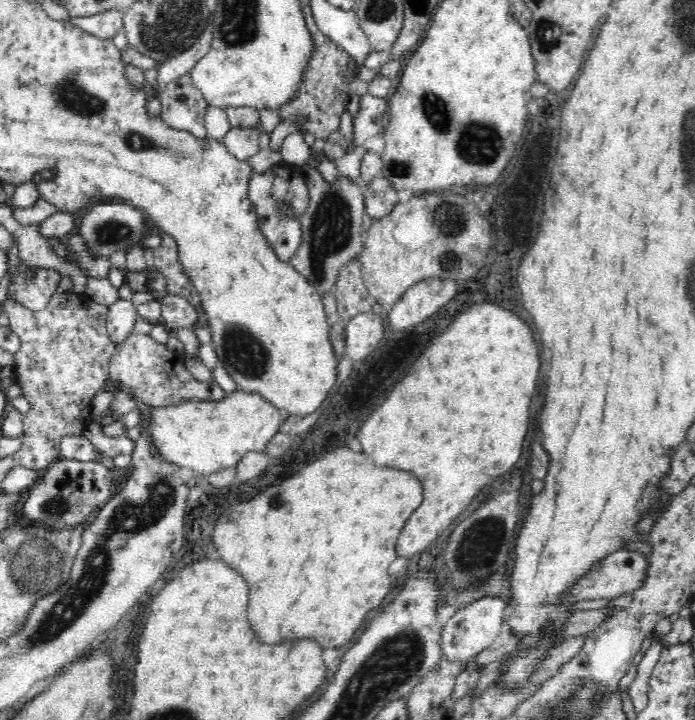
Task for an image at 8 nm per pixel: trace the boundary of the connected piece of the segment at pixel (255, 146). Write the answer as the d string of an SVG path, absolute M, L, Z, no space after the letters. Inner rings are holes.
M260 126L231 127L222 142L234 157L248 161L260 150L261 142L258 138L261 131Z

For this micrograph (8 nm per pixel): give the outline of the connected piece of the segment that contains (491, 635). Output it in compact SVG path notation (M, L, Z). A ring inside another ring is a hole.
M482 598L470 606L456 612L443 628L440 646L445 660L452 662L472 663L474 657L488 648L496 638L504 624L505 601L501 598Z

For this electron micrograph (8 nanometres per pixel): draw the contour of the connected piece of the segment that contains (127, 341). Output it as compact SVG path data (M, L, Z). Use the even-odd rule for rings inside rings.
M133 332L123 340L120 350L109 358L109 380L117 382L122 390L131 393L136 402L142 404L173 405L186 399L213 401L226 395L218 384L194 378L184 365L185 357L158 343L150 334Z

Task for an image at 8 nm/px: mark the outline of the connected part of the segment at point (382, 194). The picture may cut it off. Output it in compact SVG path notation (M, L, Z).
M384 176L370 180L362 191L365 213L374 220L386 216L399 201L396 190Z

